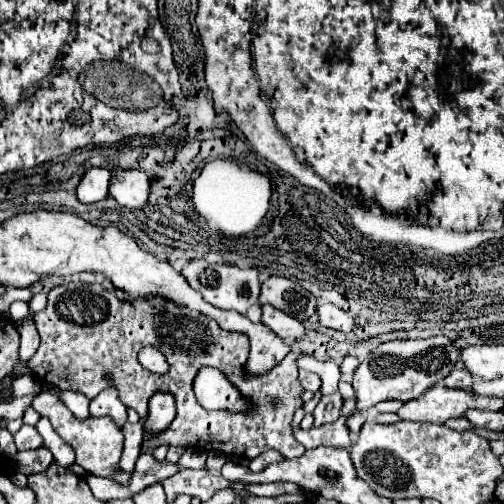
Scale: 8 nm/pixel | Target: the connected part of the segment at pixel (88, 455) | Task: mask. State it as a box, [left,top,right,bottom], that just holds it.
[32,393,130,483]

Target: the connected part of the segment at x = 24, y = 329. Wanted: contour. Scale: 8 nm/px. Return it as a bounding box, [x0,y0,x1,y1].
[18,315,40,361]

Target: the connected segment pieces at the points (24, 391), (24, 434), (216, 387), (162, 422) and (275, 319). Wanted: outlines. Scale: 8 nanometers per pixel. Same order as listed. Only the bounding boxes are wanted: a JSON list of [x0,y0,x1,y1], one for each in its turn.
[[14,375,40,397],[14,425,42,451],[194,369,250,411],[144,393,176,435],[260,305,306,341]]

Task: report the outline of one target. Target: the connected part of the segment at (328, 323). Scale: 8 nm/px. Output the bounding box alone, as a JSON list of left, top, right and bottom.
[318,303,356,327]

